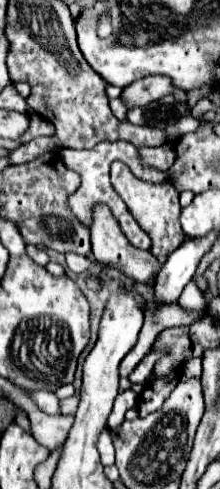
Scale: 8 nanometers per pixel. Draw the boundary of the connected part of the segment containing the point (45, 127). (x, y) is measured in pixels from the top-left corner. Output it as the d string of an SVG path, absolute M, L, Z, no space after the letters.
M33 116L27 134L23 134L23 136L19 138L19 142L25 144L25 142L37 138L37 136L53 136L53 134L55 134L55 126L51 126L51 122L43 120L41 116Z

